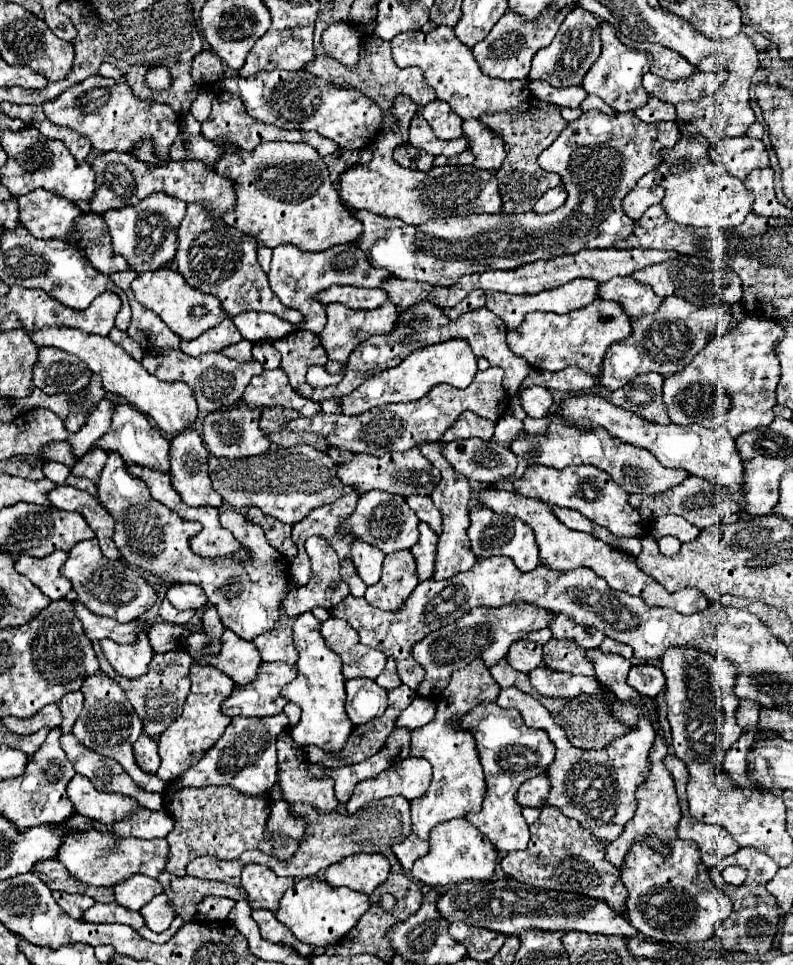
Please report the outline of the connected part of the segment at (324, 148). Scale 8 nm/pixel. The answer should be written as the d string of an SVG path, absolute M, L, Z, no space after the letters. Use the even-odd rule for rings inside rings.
M221 91L215 101L213 101L213 111L209 115L209 119L203 123L203 129L201 129L203 137L215 141L215 143L223 143L223 145L235 145L237 149L255 149L259 143L263 141L289 141L289 143L309 143L311 147L317 149L317 153L321 157L337 151L337 145L331 141L331 139L325 139L323 135L315 133L315 131L285 131L285 129L277 129L275 125L267 125L267 123L261 123L253 117L247 115L245 111L245 105L241 103L239 95L235 93L227 93L227 91Z

